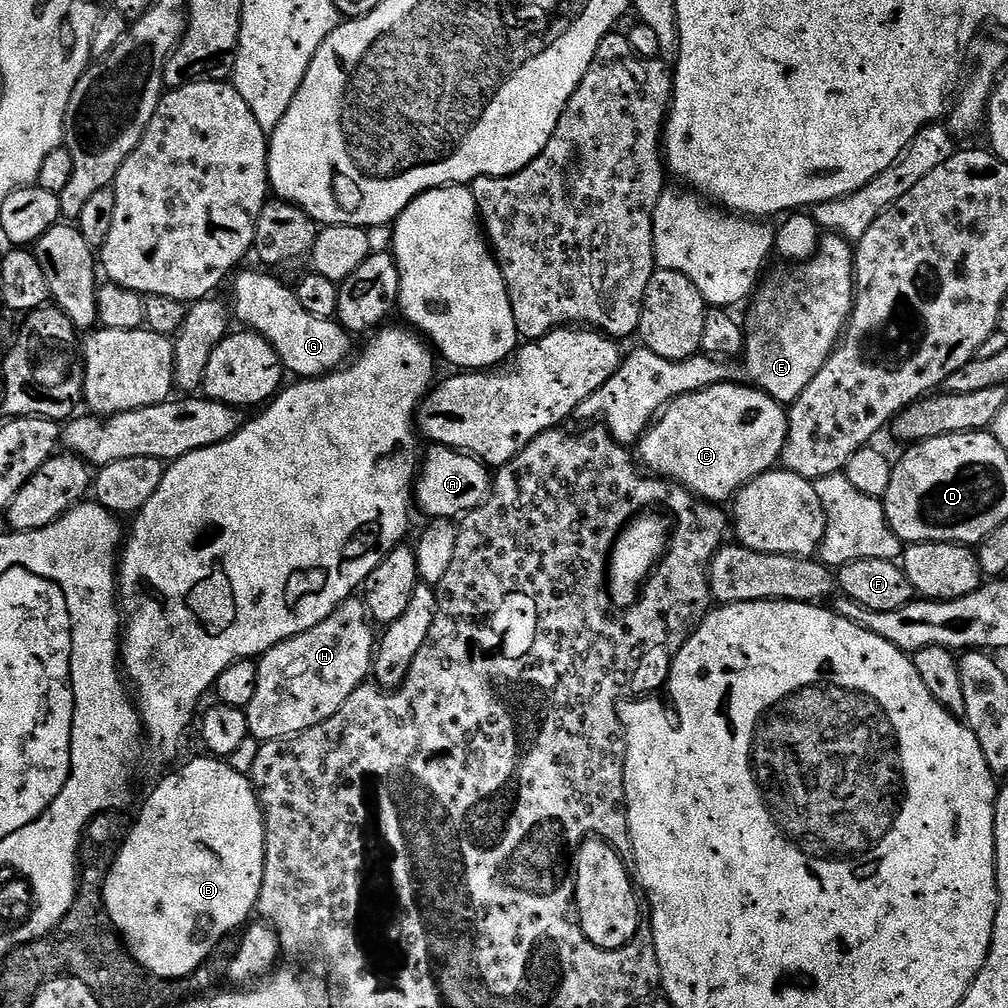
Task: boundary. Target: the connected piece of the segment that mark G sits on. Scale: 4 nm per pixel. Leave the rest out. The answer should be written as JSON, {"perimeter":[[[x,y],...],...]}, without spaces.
{"perimeter":[[[241,271],[236,281],[233,279],[232,300],[230,308],[241,320],[243,327],[249,332],[256,332],[274,348],[278,358],[282,362],[285,373],[296,378],[315,378],[317,376],[327,376],[329,372],[336,371],[353,355],[353,337],[335,319],[314,318],[314,314],[308,313],[298,302],[295,291],[288,288],[280,280],[275,280],[272,276],[267,276],[264,272],[244,272]]]}

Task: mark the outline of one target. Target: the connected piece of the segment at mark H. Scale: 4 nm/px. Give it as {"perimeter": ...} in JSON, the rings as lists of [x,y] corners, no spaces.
{"perimeter":[[[349,598],[343,604],[338,605],[325,620],[318,622],[318,626],[314,626],[294,638],[284,640],[278,646],[274,646],[268,652],[265,652],[263,656],[259,657],[256,665],[257,685],[254,689],[254,698],[251,698],[246,709],[248,713],[249,737],[261,742],[266,740],[287,740],[290,736],[297,736],[300,732],[310,730],[310,726],[318,726],[318,722],[326,722],[326,718],[330,718],[330,714],[338,714],[342,702],[346,702],[346,698],[350,698],[350,694],[354,694],[354,690],[369,679],[374,659],[374,632],[372,636],[372,631],[374,631],[374,628],[369,621],[367,612],[364,611],[363,599]]]}

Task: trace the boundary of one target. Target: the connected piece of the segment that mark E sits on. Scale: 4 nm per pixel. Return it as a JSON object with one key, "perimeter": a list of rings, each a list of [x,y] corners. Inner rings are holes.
{"perimeter":[[[831,234],[821,235],[816,253],[808,260],[795,264],[785,263],[777,272],[769,271],[766,279],[757,287],[748,308],[748,321],[743,321],[744,354],[742,365],[751,383],[759,391],[772,396],[785,406],[790,406],[814,382],[814,374],[830,358],[832,351],[844,335],[844,327],[852,313],[852,297],[856,295],[856,262],[854,248],[849,241]]]}

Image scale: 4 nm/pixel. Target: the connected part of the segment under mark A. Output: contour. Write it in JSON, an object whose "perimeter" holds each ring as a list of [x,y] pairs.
{"perimeter":[[[432,444],[429,452],[423,453],[418,464],[418,471],[414,481],[414,504],[418,509],[425,512],[425,517],[438,520],[452,520],[463,517],[465,512],[473,512],[490,495],[492,487],[492,476],[488,465],[477,460],[475,456],[470,456],[466,452],[461,452],[455,448],[447,448],[444,444]]]}

